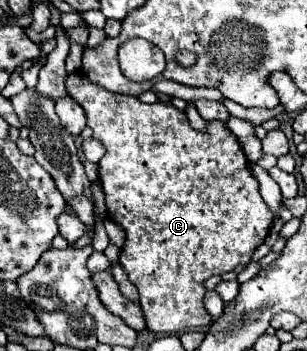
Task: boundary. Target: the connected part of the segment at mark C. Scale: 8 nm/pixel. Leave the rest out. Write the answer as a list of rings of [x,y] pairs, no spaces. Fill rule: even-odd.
[[[74,72],[66,76],[66,90],[68,94],[84,108],[84,114],[88,118],[88,126],[94,130],[94,138],[100,140],[106,148],[106,154],[102,156],[102,160],[98,162],[98,174],[100,174],[100,184],[104,188],[104,202],[106,202],[106,216],[124,228],[126,232],[126,244],[120,248],[120,264],[124,268],[124,272],[128,274],[130,282],[138,288],[140,292],[140,306],[146,318],[146,328],[152,332],[160,332],[160,334],[184,334],[190,328],[204,328],[212,324],[212,316],[208,316],[202,298],[206,294],[206,286],[204,282],[218,274],[226,274],[232,272],[236,266],[240,264],[248,264],[252,260],[254,250],[264,242],[264,238],[270,234],[270,226],[272,226],[272,212],[266,206],[266,202],[260,196],[260,186],[258,180],[252,176],[252,170],[248,166],[248,158],[244,154],[244,150],[240,148],[238,138],[226,128],[226,124],[222,122],[208,122],[208,130],[206,132],[196,132],[190,128],[188,118],[182,110],[174,108],[172,104],[144,104],[140,102],[138,96],[128,96],[128,94],[118,94],[118,92],[110,92],[104,90],[96,84],[92,84],[84,74]]]

